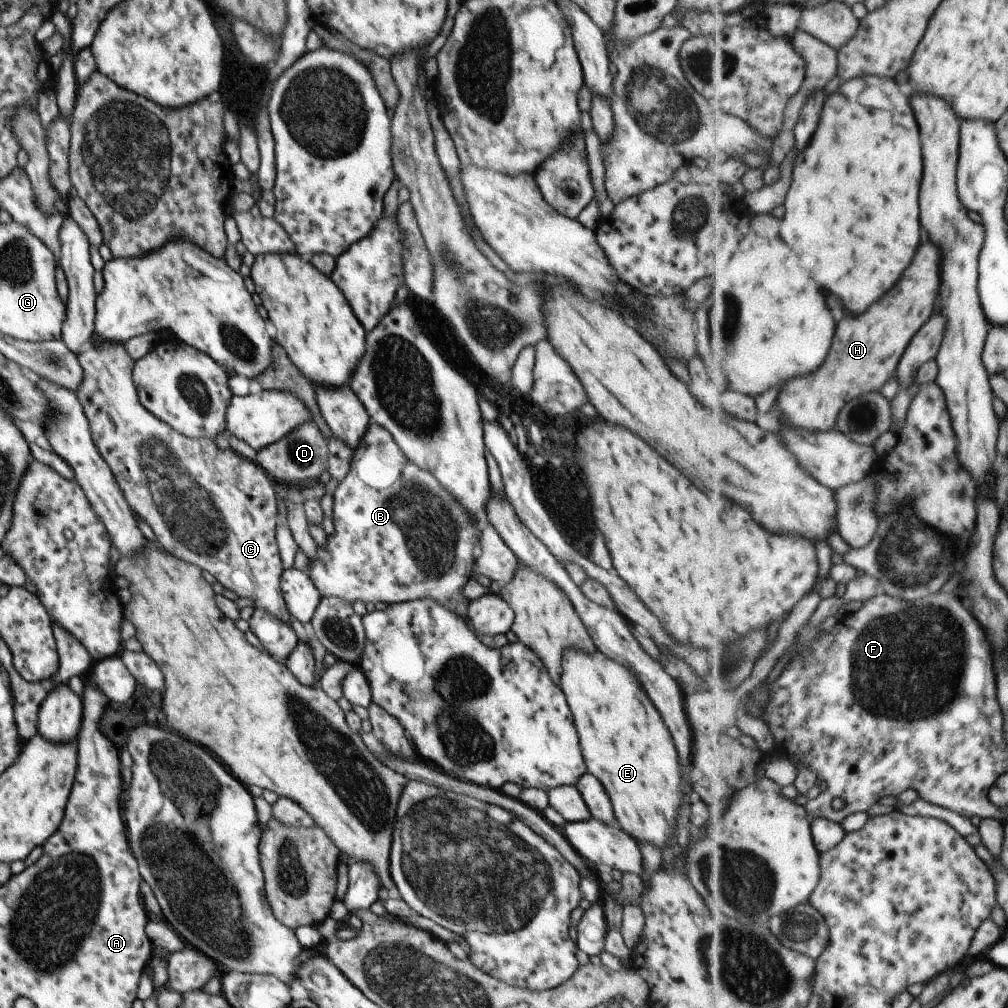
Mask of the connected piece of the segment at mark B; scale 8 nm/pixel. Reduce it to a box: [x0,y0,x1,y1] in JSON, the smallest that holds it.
[308,422,510,649]

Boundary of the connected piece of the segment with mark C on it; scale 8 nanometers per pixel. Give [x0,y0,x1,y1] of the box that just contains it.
[75,342,291,623]

